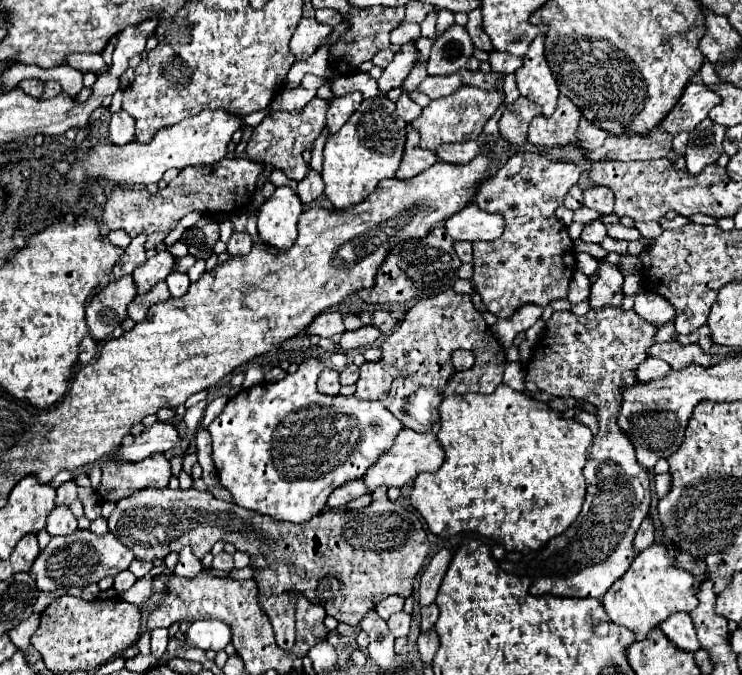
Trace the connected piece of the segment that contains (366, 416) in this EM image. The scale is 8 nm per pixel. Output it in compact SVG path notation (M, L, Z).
M306 358L294 374L278 382L260 382L236 394L208 426L212 436L212 460L220 484L232 492L238 506L278 520L306 522L326 506L330 490L348 480L362 478L378 454L390 448L396 434L404 428L380 402L366 402L356 396L320 394L316 390L318 374L320 362Z

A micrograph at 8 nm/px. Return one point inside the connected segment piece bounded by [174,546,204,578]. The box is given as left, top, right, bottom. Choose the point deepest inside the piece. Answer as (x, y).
(187, 565)

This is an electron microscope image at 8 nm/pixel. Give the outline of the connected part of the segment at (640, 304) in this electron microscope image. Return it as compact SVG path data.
M642 290L638 296L636 296L636 302L634 302L634 310L646 318L648 322L656 324L656 326L662 326L664 322L668 322L676 310L670 306L670 302L666 302L666 298L654 294L654 292L648 292L648 290Z

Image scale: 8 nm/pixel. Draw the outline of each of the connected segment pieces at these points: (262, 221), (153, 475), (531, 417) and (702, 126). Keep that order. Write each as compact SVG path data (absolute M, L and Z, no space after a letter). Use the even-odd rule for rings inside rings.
M280 186L258 212L258 234L262 242L278 250L288 250L296 240L296 222L302 202L290 186Z
M152 454L142 462L114 462L102 464L102 482L98 494L108 502L120 502L142 488L164 488L170 480L170 462L164 454Z
M504 382L492 394L452 394L442 400L438 412L440 432L436 436L446 460L438 472L418 474L410 496L410 504L424 516L432 534L454 536L458 532L478 532L506 550L530 552L562 534L576 520L586 494L582 468L586 466L594 438L588 426L552 412L546 402L512 390Z
M710 118L702 120L692 132L690 132L690 142L686 148L686 168L690 174L702 172L704 166L714 164L722 150L722 140L724 140L726 128L718 126L716 122L710 122Z

